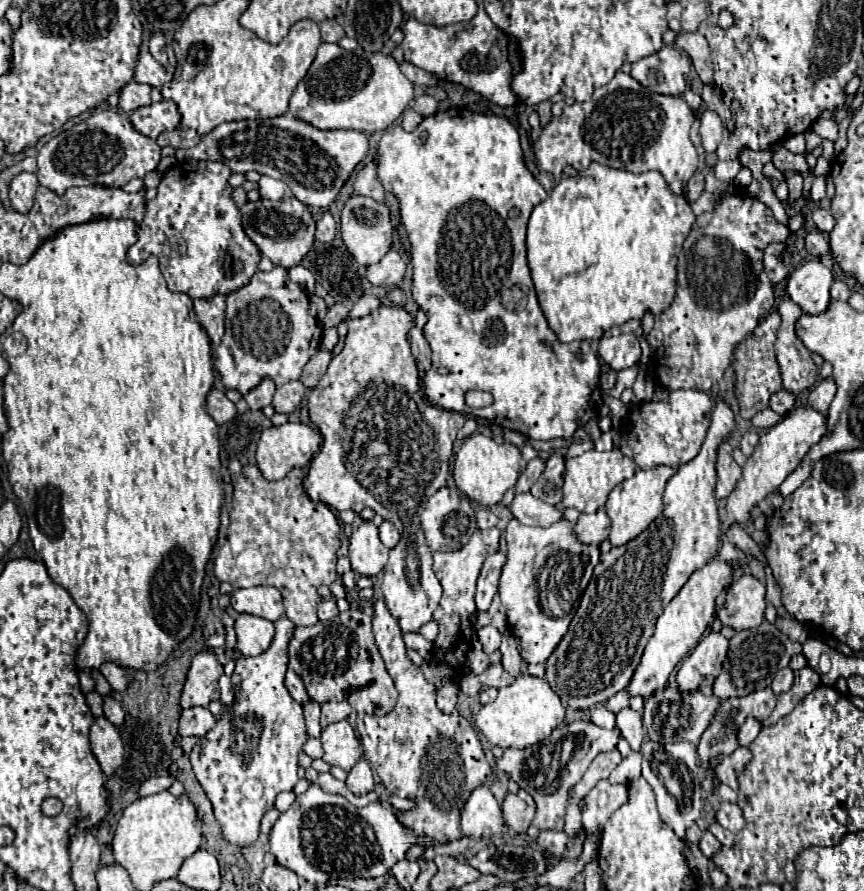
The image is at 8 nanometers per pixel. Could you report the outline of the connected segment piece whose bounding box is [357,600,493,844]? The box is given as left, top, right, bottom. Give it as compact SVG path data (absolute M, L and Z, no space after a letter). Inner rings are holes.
M383 600L375 602L373 634L387 672L395 680L399 700L397 706L383 718L357 714L357 732L365 758L389 792L399 798L415 798L415 808L401 810L397 816L407 830L415 836L431 836L441 844L455 842L463 836L459 816L467 796L489 782L493 768L485 758L473 726L463 716L443 714L437 708L437 690L423 678L421 668L407 658L401 628L389 614Z

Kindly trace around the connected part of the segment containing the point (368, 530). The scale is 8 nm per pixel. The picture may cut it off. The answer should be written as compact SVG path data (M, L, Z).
M363 522L349 538L349 560L355 572L361 576L377 576L387 564L389 548L381 544L377 526Z

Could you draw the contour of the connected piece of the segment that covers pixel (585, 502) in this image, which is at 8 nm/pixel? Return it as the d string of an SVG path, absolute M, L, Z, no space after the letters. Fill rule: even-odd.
M589 450L589 452L583 452L581 456L567 458L565 468L567 468L567 472L565 472L561 506L563 508L577 508L579 512L591 514L591 512L597 512L601 506L605 506L607 496L611 494L611 490L617 484L621 484L623 480L633 476L635 462L627 456L623 456L621 450L611 450L611 452Z

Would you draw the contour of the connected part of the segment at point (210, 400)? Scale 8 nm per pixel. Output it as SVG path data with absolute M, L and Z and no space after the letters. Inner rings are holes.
M213 388L209 394L207 394L207 412L211 414L211 418L217 422L217 424L225 424L229 420L235 418L237 410L235 410L235 404L225 396L225 392Z

